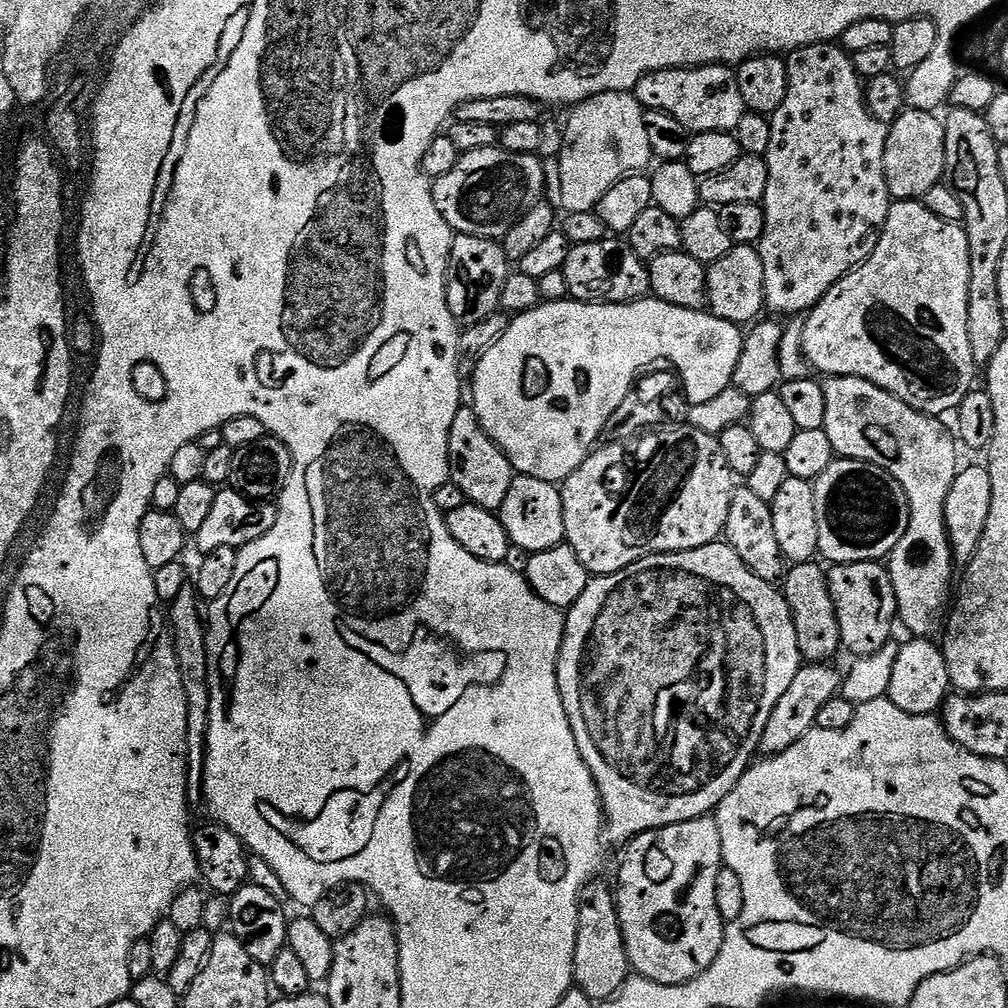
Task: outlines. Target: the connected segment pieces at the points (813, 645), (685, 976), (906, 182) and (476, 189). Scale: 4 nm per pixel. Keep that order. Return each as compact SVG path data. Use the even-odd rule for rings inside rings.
M809 562L807 564L792 564L791 567L787 569L786 575L782 581L782 591L784 594L784 601L790 606L790 614L794 618L794 634L798 634L798 650L800 651L801 657L808 664L822 664L828 661L831 661L833 658L832 655L835 654L836 651L841 651L842 645L840 642L840 627L838 626L838 614L834 610L834 598L830 594L830 586L828 585L828 574L827 571L822 567L819 568L819 563Z
M711 815L699 816L686 822L671 824L665 828L655 828L649 832L644 832L641 836L636 836L627 845L628 853L624 856L624 861L620 864L620 877L614 880L614 891L616 893L616 912L620 916L622 926L622 938L626 946L628 963L631 971L637 977L644 977L650 982L658 984L684 984L692 979L698 978L703 972L712 965L714 958L718 958L718 950L722 950L724 941L724 930L726 921L722 914L718 914L718 902L714 898L714 882L718 882L718 874L724 862L722 854L722 834L718 830L715 819Z
M906 110L888 128L886 138L886 186L893 201L920 200L930 186L946 176L944 162L944 120L936 112Z
M499 146L465 152L459 157L457 165L448 174L434 180L432 197L453 233L462 236L478 236L503 241L508 229L513 228L520 219L541 203L544 192L544 164L539 155L514 154Z

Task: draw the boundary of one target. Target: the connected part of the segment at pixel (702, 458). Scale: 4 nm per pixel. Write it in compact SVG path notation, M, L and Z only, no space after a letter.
M669 426L603 446L589 452L582 466L565 478L560 488L564 539L589 574L609 576L647 556L694 550L721 539L730 514L734 477L717 437L702 434L697 428Z

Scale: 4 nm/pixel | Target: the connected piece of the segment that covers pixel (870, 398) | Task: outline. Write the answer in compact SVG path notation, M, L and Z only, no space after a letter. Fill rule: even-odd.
M834 376L824 384L826 394L826 422L823 429L830 438L832 451L837 457L845 460L861 460L870 462L882 470L886 470L906 490L906 498L910 502L910 526L906 526L906 534L902 534L902 542L894 546L891 556L887 557L886 567L894 582L894 598L896 599L896 614L901 625L912 631L916 638L928 638L936 627L941 627L945 615L944 603L948 600L948 591L953 591L952 539L948 537L946 526L946 502L956 481L957 441L953 433L940 425L941 421L934 416L925 416L916 412L909 404L903 404L896 396L886 390L874 386L868 380L857 376Z

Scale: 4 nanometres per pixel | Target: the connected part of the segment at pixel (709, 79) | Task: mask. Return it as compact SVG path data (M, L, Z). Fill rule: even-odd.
M703 64L697 68L663 68L646 74L636 83L634 95L643 108L678 118L689 134L698 132L735 133L746 113L738 78L727 64Z

